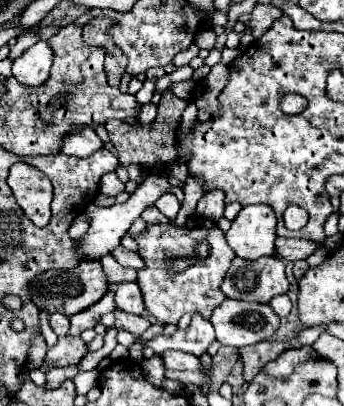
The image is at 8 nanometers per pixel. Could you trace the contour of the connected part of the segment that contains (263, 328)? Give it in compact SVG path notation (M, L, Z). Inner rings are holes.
M224 299L212 313L210 323L222 345L246 347L266 341L280 325L280 317L270 305Z

